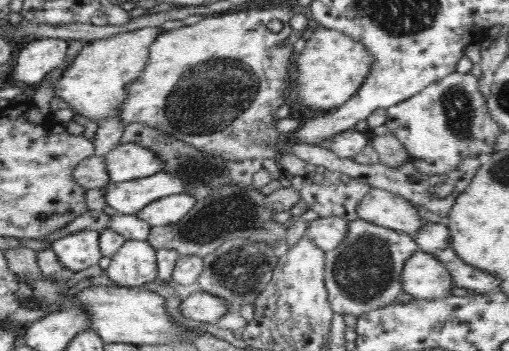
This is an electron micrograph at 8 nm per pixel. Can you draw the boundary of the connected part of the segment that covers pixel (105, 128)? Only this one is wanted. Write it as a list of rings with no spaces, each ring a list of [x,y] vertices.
[[[142,27],[140,30],[123,31],[122,34],[110,38],[98,39],[85,43],[85,47],[73,60],[61,78],[55,83],[55,93],[65,101],[69,108],[90,118],[98,125],[94,136],[94,151],[99,157],[109,154],[113,147],[121,144],[120,138],[124,133],[125,126],[120,122],[118,114],[121,104],[127,98],[127,86],[137,82],[137,77],[147,66],[149,50],[156,42],[161,28]]]

